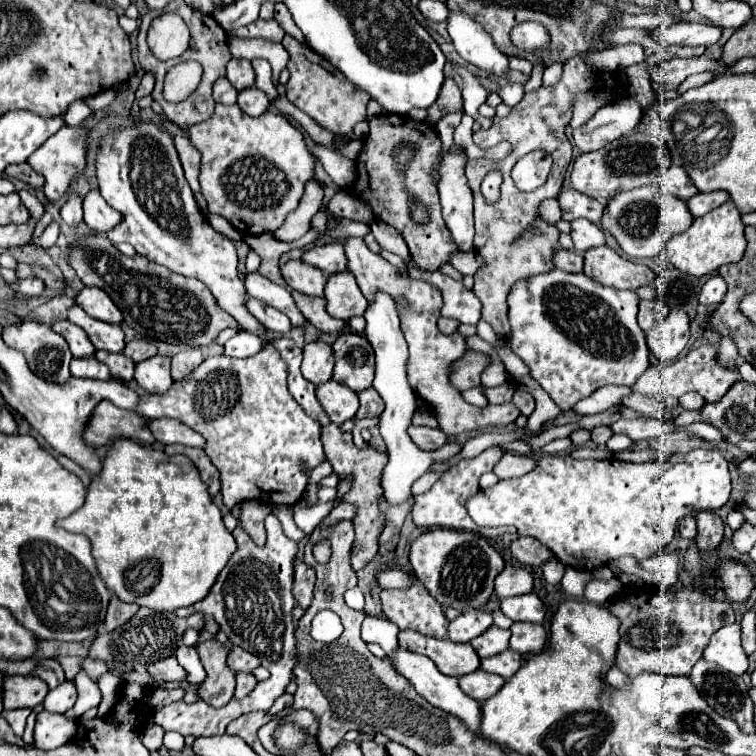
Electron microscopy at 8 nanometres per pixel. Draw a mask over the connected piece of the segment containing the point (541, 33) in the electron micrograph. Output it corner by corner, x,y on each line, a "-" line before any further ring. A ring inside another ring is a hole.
533,21
517,25
511,31
511,39
513,39
513,45
517,45
519,49
533,51
533,53
537,53
539,49
543,49
549,43
549,35
547,35
545,27
539,23
533,23

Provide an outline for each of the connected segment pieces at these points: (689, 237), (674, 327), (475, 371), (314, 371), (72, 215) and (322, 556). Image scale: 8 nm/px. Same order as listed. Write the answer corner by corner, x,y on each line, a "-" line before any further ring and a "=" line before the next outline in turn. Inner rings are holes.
727,201
721,207
713,209
711,213
697,217
693,221
693,225
675,235
673,239
669,239
667,243
667,259
683,273
701,277
701,275
709,275
715,273
721,265
725,263
735,263
743,257
745,253
745,235
743,235
743,221
741,221
741,213
737,211
735,203
=
671,309
667,319
647,331
647,345
651,353
667,363
673,361
689,341
689,315
683,309
=
469,349
467,355
463,355
461,359
457,359
451,365
451,385
457,391
467,391
471,387
479,387
481,385
481,373
491,365
491,357
479,351
=
313,341
303,347
301,373
307,381
321,385
333,377
333,349
323,341
=
71,195
69,201
61,207
61,217
69,227
77,227
83,221
83,211
81,211
81,199
77,195
=
323,540
313,547
313,555
320,563
327,563
330,558
330,543

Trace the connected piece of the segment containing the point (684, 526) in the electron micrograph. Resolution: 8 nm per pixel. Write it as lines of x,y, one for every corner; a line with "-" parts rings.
687,516
679,526
681,537
685,539
694,539
697,534
696,518

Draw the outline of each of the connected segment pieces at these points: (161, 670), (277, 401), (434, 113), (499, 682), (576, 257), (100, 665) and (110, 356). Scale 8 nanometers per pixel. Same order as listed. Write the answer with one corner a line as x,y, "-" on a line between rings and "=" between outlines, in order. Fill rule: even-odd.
167,657
167,659
159,661
159,663
147,665
147,671
153,677
161,679
161,681
177,681
177,683
181,683
181,681
187,679
187,671
183,671
183,667
179,665
179,661
175,657
=
272,345
263,346
261,353
247,359
233,359
227,355
209,357
185,381
173,383
167,393
143,393
135,411
149,419
177,419
205,437
207,445
203,451
221,473
221,495
223,503
229,509
247,499
263,501
269,505
295,505
303,497
307,487
307,475
299,469
301,461
307,463
307,467
317,467
325,461
321,445
321,425
315,419
307,417
307,413
289,393
285,363
=
445,79
437,101
433,103
433,107
427,109
427,113
429,113
427,123
435,125
445,113
449,113
449,111
460,111
461,109
463,109
461,89
455,85
453,79
=
477,669
475,673
459,677
459,685
467,695
471,695
473,699
483,703
485,699
493,697
505,685
505,679
499,675
487,673
483,669
=
559,249
555,253
555,267
567,273
581,273
583,271
583,255
575,251
=
85,659
85,673
93,679
93,681
97,681
103,673
107,671
107,667
105,667
105,663
103,661
93,661
93,659
=
97,351
95,357
109,367
111,375
119,377
125,383
133,381
133,367
135,367
133,359
127,359
123,353
107,353
107,351

